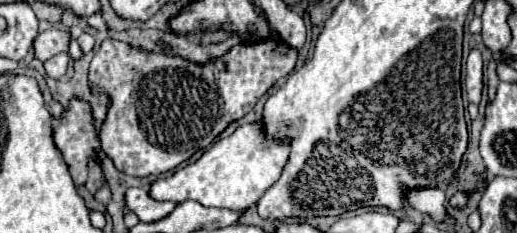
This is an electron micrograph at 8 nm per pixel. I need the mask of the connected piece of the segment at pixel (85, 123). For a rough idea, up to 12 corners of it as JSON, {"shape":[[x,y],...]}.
{"shape":[[72,98],[52,138],[76,186],[100,164],[92,106]]}

